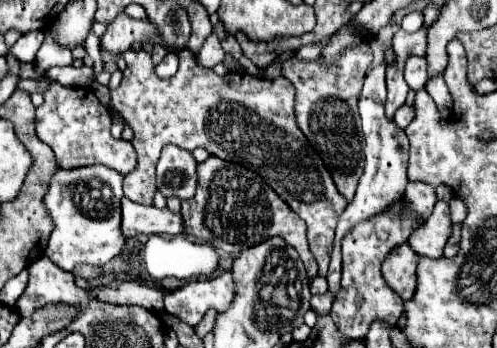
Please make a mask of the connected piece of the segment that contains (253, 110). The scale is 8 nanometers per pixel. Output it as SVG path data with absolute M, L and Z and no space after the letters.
M126 51L124 53L126 69L122 71L122 83L118 89L110 91L112 107L122 113L122 117L128 121L128 125L134 131L132 145L138 153L138 165L132 173L124 177L124 195L136 203L142 205L154 205L154 175L156 175L156 163L160 159L160 151L164 145L174 143L180 149L196 149L202 147L210 155L240 163L248 169L254 169L298 215L304 219L308 227L308 243L310 251L318 263L318 275L326 277L330 253L332 253L332 241L334 241L334 229L336 221L342 213L342 209L348 205L344 197L336 191L336 185L324 167L320 155L310 147L308 139L300 131L296 117L294 117L294 97L296 89L286 77L278 79L264 79L264 77L252 77L248 73L226 73L224 77L218 77L214 71L202 69L192 61L190 53L180 55L180 69L170 79L158 79L152 69L154 63L148 53L142 51Z

